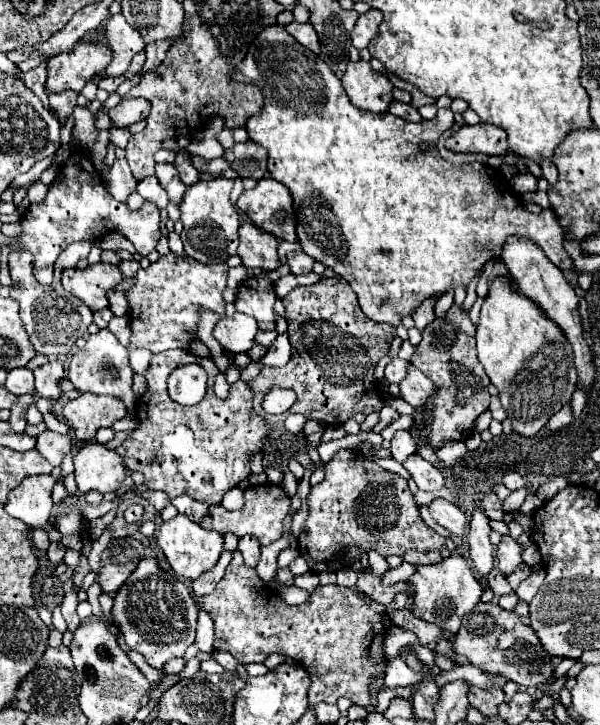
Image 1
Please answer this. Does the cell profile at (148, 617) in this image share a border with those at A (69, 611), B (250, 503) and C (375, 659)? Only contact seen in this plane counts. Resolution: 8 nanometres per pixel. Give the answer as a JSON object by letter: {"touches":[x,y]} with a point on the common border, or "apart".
{"A":"apart","B":"apart","C":{"touches":[194,601]}}

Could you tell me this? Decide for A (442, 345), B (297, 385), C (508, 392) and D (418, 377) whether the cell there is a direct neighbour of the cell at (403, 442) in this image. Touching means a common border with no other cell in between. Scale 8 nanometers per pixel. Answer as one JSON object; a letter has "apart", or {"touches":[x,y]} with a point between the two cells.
{"A":{"touches":[413,439]},"B":"apart","C":"apart","D":"apart"}

